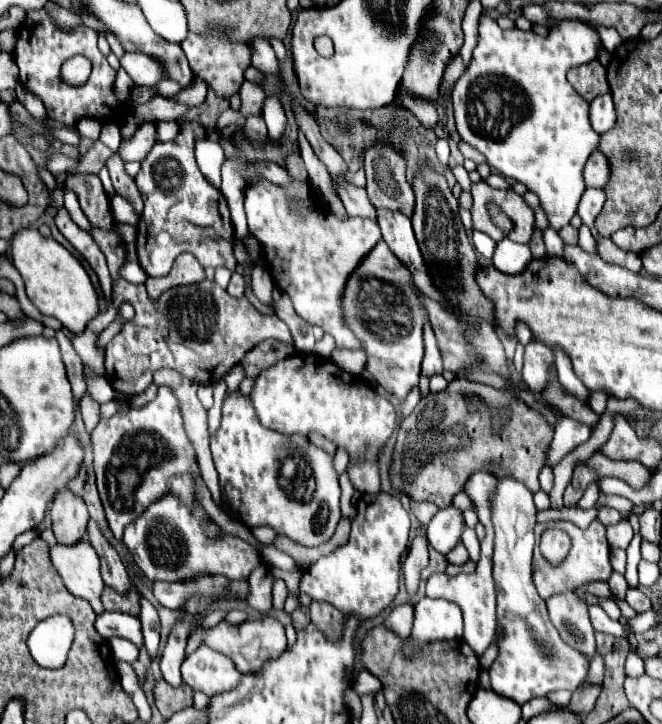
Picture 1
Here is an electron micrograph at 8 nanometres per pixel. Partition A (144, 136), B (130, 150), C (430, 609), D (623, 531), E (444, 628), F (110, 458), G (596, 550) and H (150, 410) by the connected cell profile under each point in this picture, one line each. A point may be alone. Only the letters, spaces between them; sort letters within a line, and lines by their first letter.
A B
C E
D
F H
G

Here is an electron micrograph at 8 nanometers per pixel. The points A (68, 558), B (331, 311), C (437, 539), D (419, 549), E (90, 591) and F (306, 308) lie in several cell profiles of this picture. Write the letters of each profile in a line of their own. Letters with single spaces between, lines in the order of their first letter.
A E
B F
C
D

